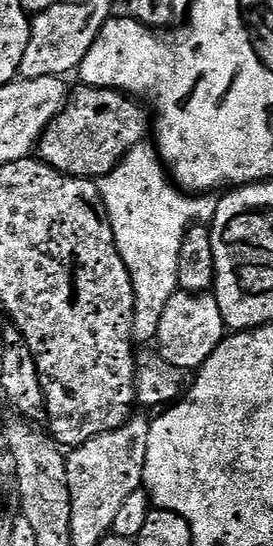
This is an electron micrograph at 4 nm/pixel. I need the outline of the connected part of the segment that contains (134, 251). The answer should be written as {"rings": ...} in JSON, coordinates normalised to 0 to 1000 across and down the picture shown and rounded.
{"rings":[[[549,258],[498,264],[421,308],[355,330],[355,339],[396,407],[407,408],[407,421],[418,423],[436,467],[476,496],[480,518],[495,533],[487,623],[502,630],[535,632],[568,623],[579,592],[590,590],[608,555],[652,533],[652,474],[678,429],[707,410],[773,410],[784,394],[795,392],[810,359],[784,350],[696,359],[674,355],[626,332],[568,264]]]}

